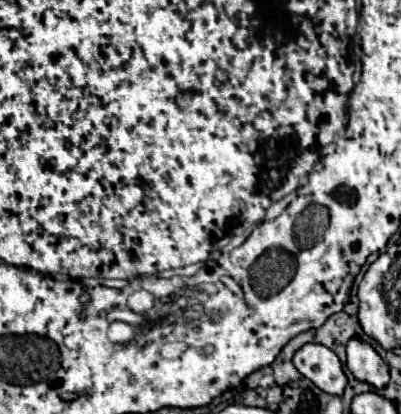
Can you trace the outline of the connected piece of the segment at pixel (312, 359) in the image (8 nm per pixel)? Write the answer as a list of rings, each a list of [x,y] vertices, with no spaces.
[[[305,344],[293,356],[293,364],[319,390],[333,396],[343,396],[343,390],[347,386],[347,376],[343,374],[341,362],[333,350],[321,344]]]

